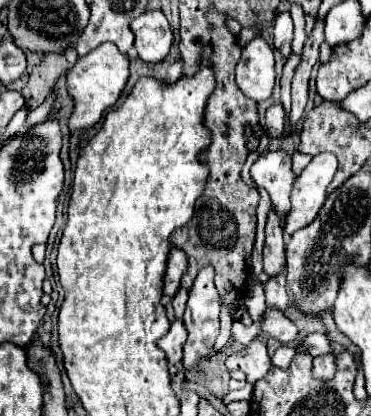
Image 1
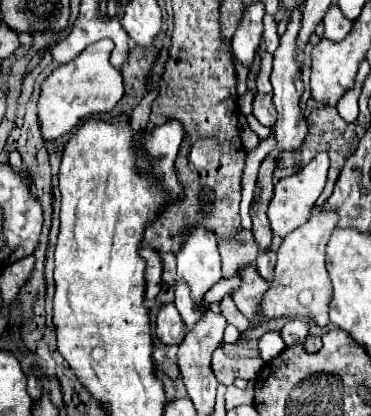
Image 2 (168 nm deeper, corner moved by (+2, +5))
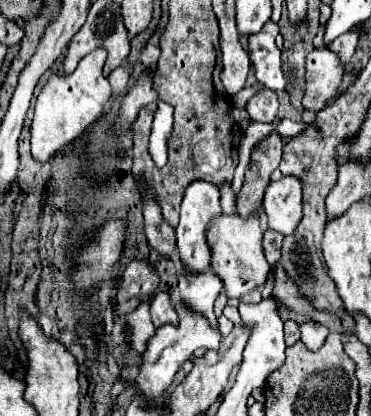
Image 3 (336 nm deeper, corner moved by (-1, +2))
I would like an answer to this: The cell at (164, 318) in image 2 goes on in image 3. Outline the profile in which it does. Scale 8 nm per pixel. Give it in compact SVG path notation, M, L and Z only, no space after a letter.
M158 292L152 300L150 306L150 314L152 314L152 322L156 328L164 326L164 324L178 324L178 312L174 310L170 296L166 292Z

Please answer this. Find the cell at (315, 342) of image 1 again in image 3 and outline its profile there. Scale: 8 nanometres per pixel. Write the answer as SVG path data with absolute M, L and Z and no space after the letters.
M294 320L284 322L284 334L286 334L286 344L292 346L300 340L300 326Z

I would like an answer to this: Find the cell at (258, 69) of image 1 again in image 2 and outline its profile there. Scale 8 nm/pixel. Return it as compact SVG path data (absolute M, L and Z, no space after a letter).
M261 1L245 5L245 13L243 13L243 17L235 29L235 35L231 39L231 49L245 67L251 67L255 51L261 43L263 15L265 15L265 5Z

